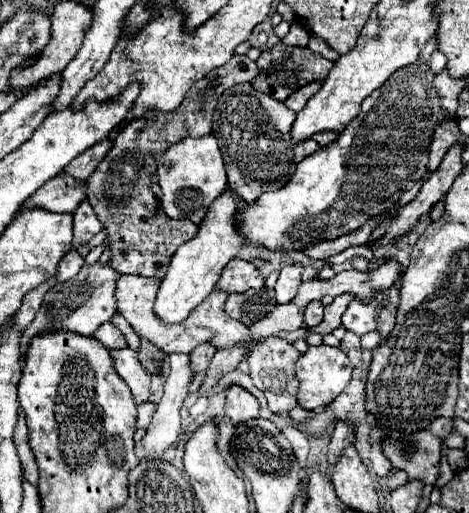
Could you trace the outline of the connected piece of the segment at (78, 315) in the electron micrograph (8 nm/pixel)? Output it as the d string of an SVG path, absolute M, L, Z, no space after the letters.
M93 263L93 265L83 265L83 269L69 281L57 283L49 293L47 299L43 301L43 307L37 311L37 317L33 323L23 331L21 337L21 353L27 351L29 341L43 331L73 331L79 335L93 335L93 331L111 321L111 317L117 313L117 299L115 299L115 285L121 273L117 273L109 263Z

